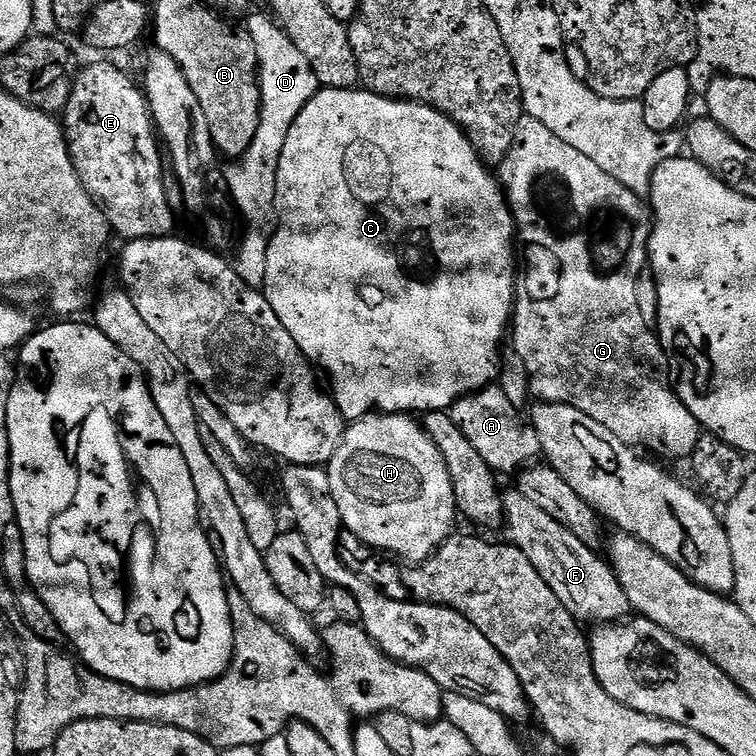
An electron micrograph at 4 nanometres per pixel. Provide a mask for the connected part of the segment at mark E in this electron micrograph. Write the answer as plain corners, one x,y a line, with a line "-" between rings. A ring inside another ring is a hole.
100,58
97,64
79,69
70,98
62,113
64,136
68,140
68,153
84,183
84,189
97,201
108,218
109,229
125,241
142,238
171,236
177,213
168,201
169,185
164,184
166,160
162,155
162,144
148,110
148,97
116,64
107,64

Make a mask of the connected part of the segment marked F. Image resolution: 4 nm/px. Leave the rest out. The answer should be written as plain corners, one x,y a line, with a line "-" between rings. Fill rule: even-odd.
518,490
505,491
503,498
506,529
512,535
509,536
511,543
522,550
526,558
530,558
534,570
542,574
546,586
558,594
558,602
562,602
572,616
581,622
597,620
595,623
603,626
623,621
629,615
626,590
622,590
611,563
597,549
586,546
586,542
566,530
566,526
554,522
554,518
550,518
546,510
534,506
526,494

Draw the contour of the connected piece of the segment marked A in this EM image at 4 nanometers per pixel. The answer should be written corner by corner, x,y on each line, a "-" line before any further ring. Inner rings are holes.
489,386
481,392
469,392
461,400
453,402
450,411
454,418
454,426
458,426
462,434
466,434
474,450
478,450
482,458
486,458
493,472
516,474
541,459
538,434
525,421
524,424
520,421
521,409
516,408
514,402
510,402
510,398
506,398
499,386

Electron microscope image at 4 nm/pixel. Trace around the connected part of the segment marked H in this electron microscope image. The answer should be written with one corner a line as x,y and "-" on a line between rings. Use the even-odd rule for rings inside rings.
369,414
349,423
344,429
344,437
338,446
338,450
334,454
334,458
326,465
328,481
330,482
330,490
334,502
338,506
338,514
340,515
340,523
349,532
353,532
364,544
370,545
372,548
381,548
384,552
390,552
394,556
407,558
412,562
423,562
448,539
453,535
452,528
458,521
458,509
456,506
456,495
454,494
454,486
450,470
446,466
446,462
438,446
434,444
430,438
430,434
424,428
423,423
419,419
413,418
408,414

